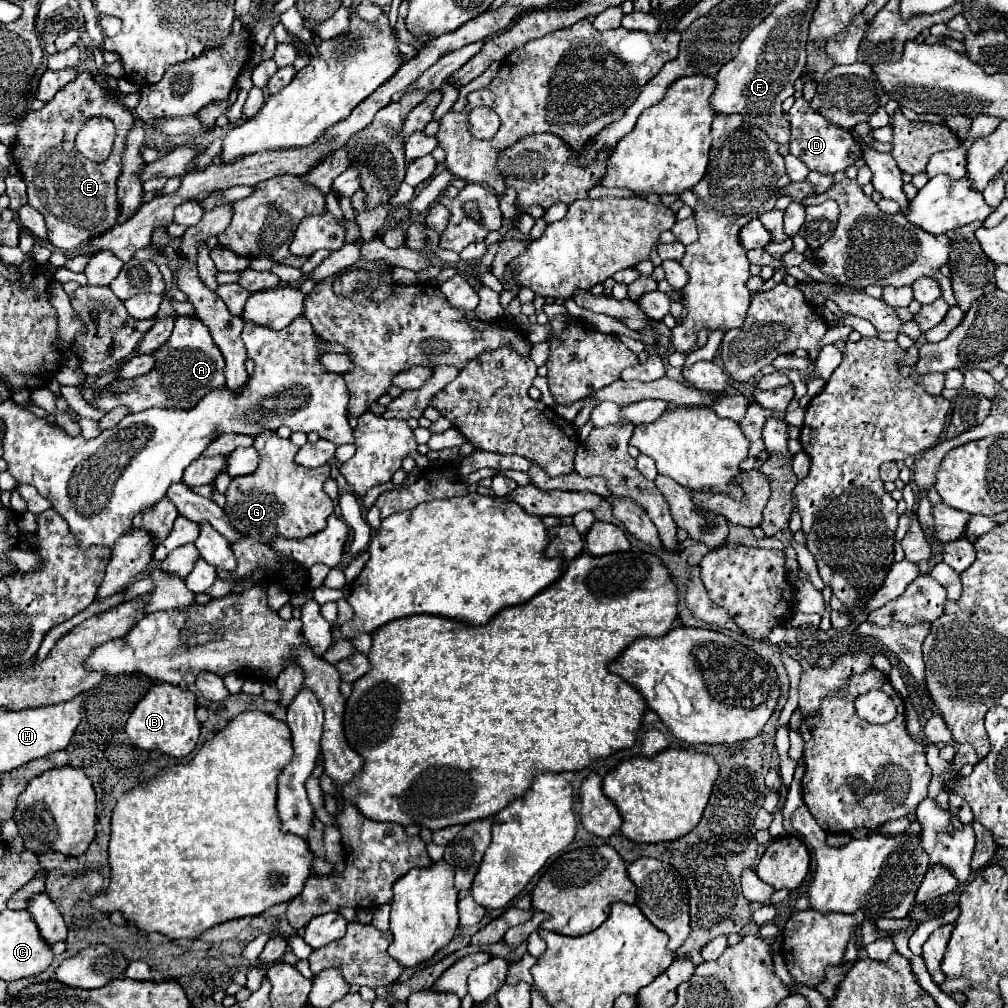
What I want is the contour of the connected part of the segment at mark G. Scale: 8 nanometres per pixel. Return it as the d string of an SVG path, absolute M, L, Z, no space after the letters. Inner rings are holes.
M262 431L254 437L254 447L260 453L260 465L254 473L246 477L236 477L226 491L226 513L242 533L248 533L246 541L232 543L232 551L238 561L238 569L234 573L218 573L220 579L238 579L252 575L256 569L266 565L278 565L280 575L276 579L288 591L302 591L306 585L306 569L294 565L286 557L276 557L270 553L270 545L266 539L272 535L282 537L308 537L326 527L328 515L334 511L334 503L324 493L324 483L330 479L330 467L322 465L318 469L306 469L294 463L294 455L298 451L290 439L278 437L276 431Z

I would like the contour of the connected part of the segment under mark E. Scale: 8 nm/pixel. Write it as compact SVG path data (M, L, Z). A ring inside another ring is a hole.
M88 71L78 73L76 81L60 89L50 103L46 103L40 111L28 111L20 121L12 157L28 187L28 203L44 215L48 241L60 251L76 249L80 243L86 243L116 225L116 182L122 171L126 135L134 129L134 125L134 113L118 99L114 101L108 97L106 89L102 89ZM100 115L116 119L116 143L108 161L96 165L86 161L86 157L74 149L74 139L88 119Z

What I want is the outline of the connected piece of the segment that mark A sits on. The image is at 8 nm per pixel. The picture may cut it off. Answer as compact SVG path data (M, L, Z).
M176 317L176 327L170 339L152 353L154 367L142 377L136 379L116 379L106 385L96 401L90 405L104 413L114 407L128 407L130 413L138 413L150 407L166 407L166 409L192 409L198 405L202 397L206 397L214 389L222 389L224 385L224 357L214 343L210 331L198 317Z

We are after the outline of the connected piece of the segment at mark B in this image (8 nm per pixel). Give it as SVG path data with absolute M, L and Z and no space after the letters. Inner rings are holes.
M170 683L154 685L132 711L124 731L130 737L130 741L140 749L146 751L158 749L170 757L182 759L196 749L200 735L200 723L196 719L196 695L188 689L174 687Z

